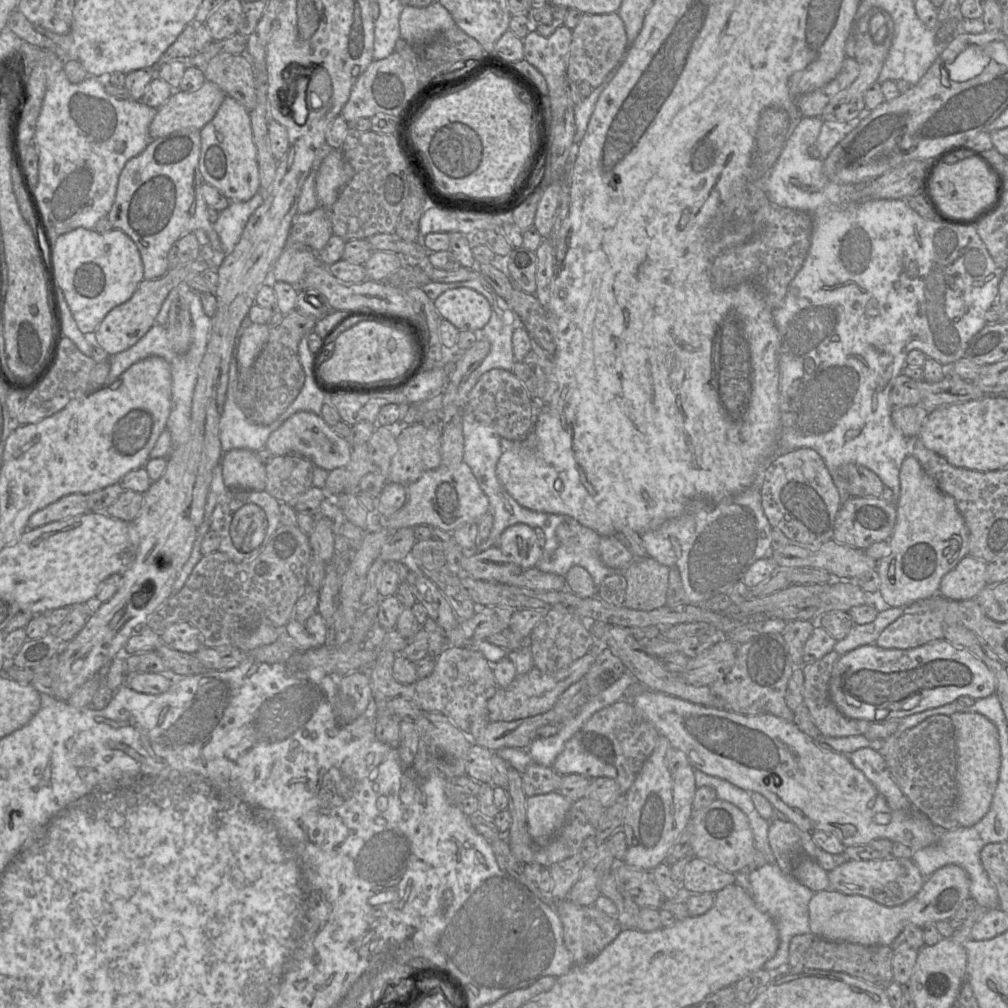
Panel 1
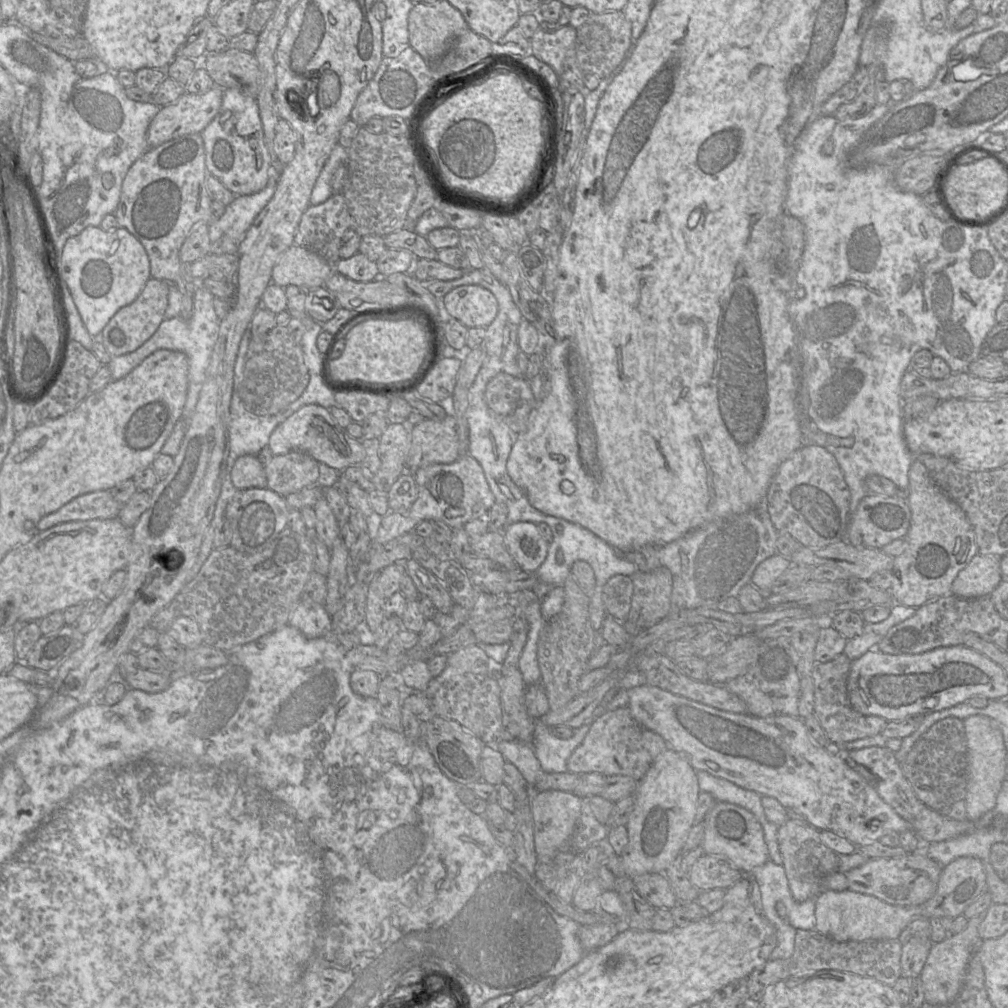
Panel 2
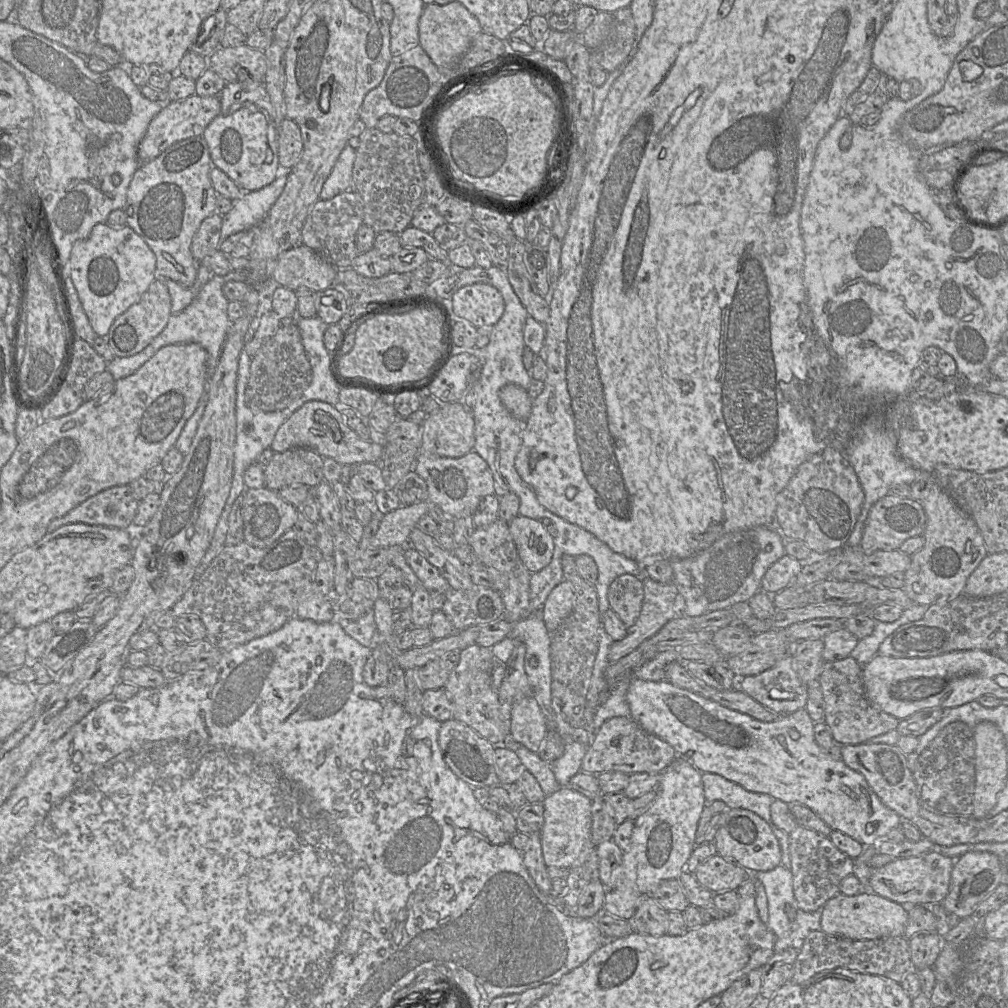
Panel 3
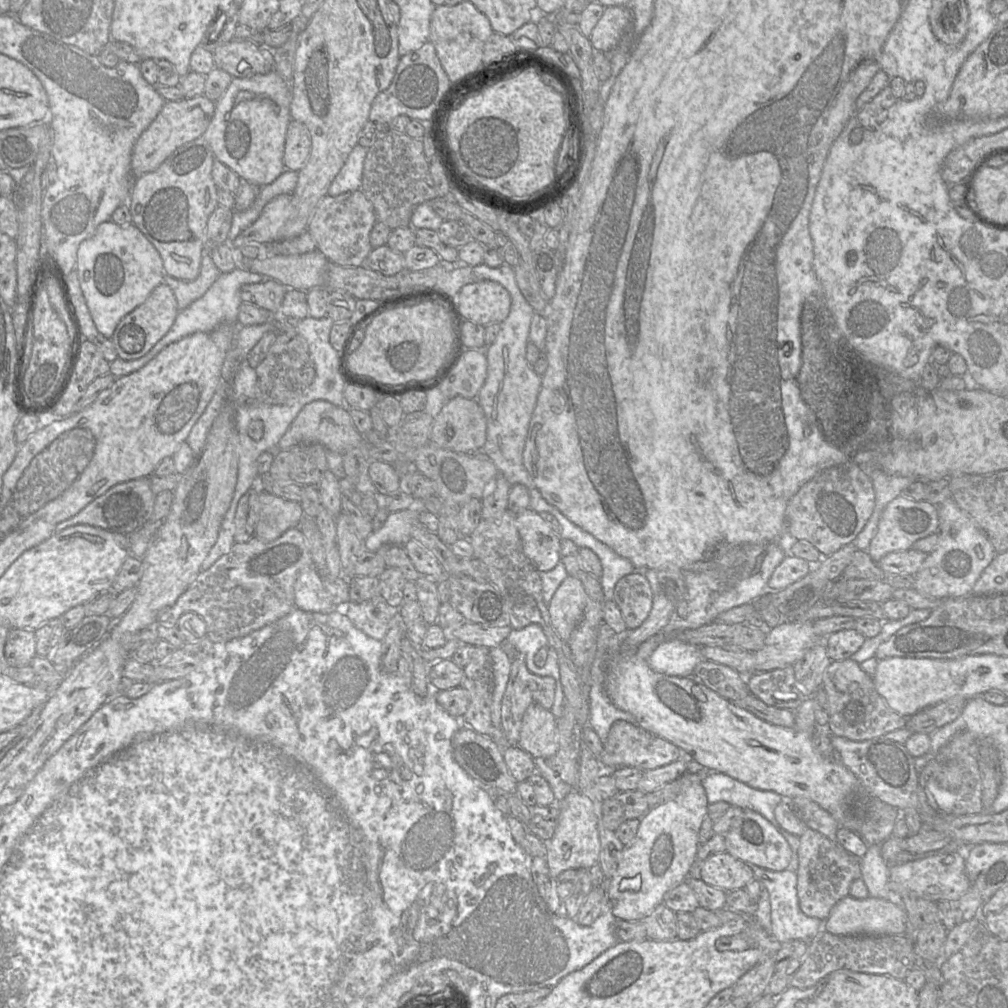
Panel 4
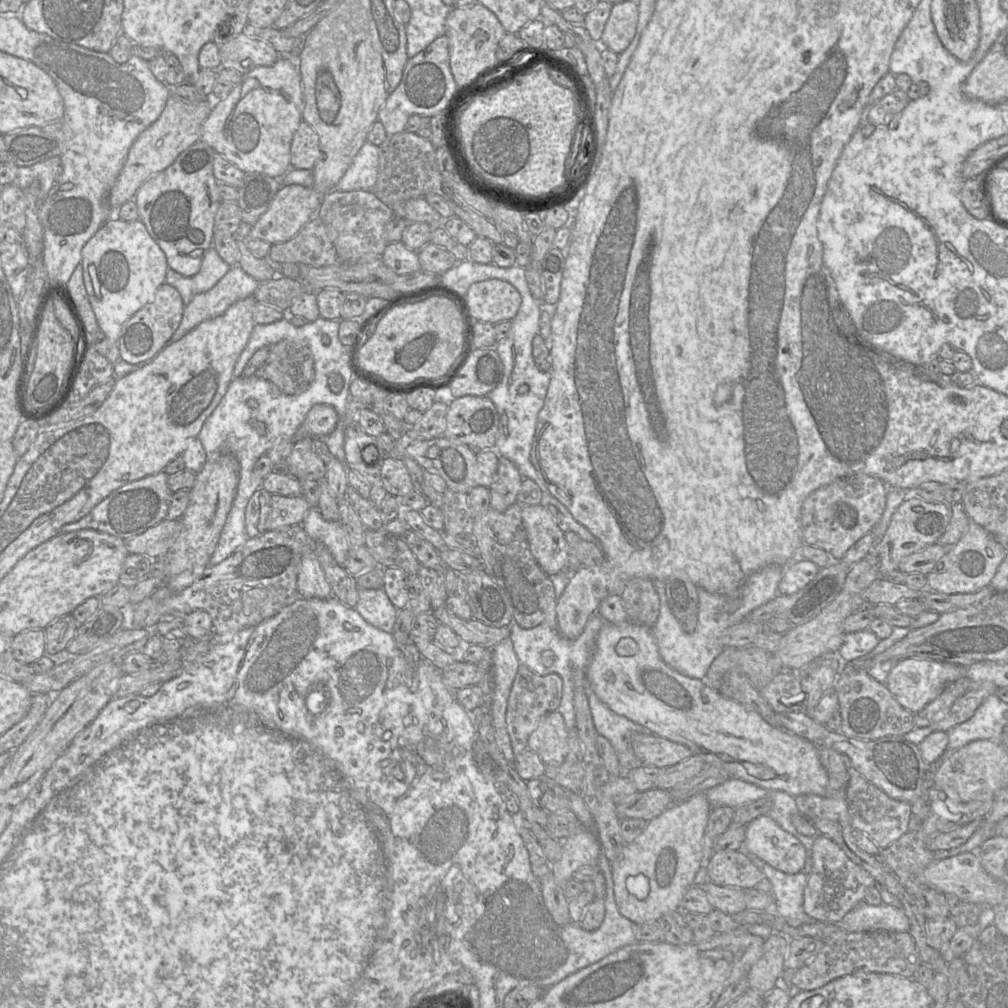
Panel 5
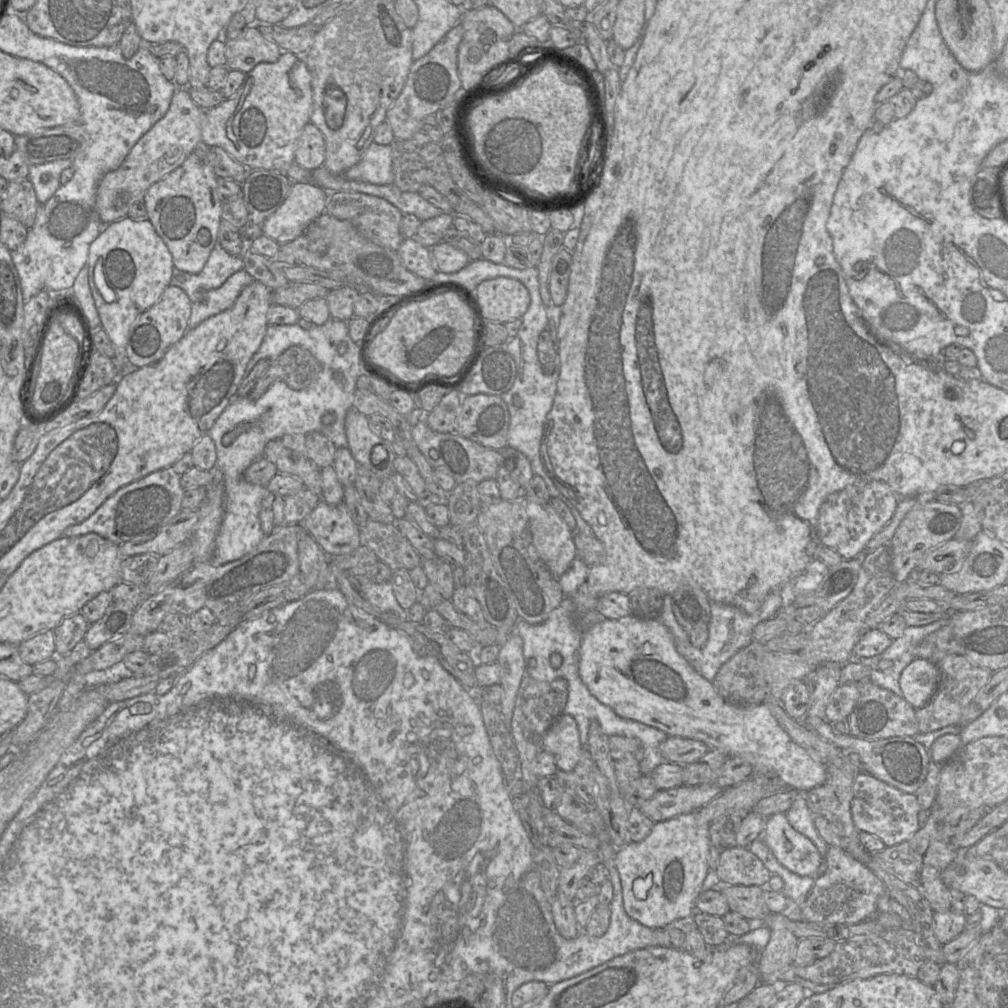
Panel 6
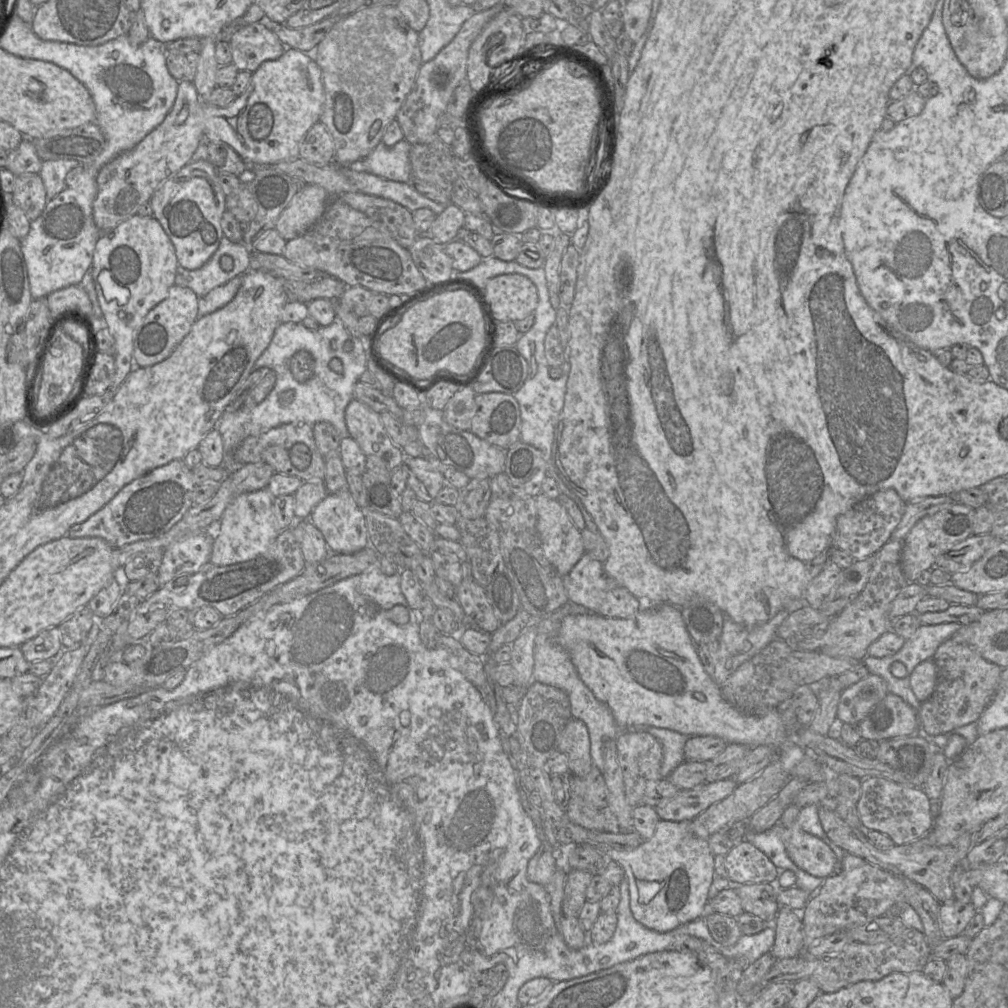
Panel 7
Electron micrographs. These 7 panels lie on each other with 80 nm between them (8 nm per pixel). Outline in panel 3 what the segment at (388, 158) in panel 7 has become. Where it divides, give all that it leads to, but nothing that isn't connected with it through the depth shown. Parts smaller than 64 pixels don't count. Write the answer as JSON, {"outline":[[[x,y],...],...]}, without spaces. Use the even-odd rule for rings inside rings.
{"outline":[[[349,145],[343,148],[330,175],[323,184],[319,199],[332,199],[342,192],[351,190],[355,155],[355,148]]]}

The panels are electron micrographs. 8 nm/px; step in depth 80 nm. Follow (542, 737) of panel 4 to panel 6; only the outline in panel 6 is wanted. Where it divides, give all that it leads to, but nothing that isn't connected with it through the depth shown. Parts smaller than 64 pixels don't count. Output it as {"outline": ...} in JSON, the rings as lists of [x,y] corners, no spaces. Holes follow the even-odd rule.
{"outline":[[[562,714],[545,734],[543,749],[554,756],[559,770],[573,770],[584,750],[575,719]]]}

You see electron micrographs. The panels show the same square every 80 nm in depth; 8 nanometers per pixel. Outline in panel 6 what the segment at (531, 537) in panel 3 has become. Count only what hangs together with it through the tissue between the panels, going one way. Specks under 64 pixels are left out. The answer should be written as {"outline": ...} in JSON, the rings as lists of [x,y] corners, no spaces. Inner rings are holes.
{"outline":[[[528,502],[526,511],[534,547],[550,572],[559,578],[577,558],[572,531],[548,502]]]}

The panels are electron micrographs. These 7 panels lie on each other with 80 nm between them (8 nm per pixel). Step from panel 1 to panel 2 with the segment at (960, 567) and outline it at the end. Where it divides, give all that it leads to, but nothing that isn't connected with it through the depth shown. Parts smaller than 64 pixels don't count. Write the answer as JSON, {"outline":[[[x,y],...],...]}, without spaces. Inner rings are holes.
{"outline":[[[975,555],[954,579],[952,595],[962,598],[989,596],[1004,579],[1000,562],[1001,556],[998,555]]]}

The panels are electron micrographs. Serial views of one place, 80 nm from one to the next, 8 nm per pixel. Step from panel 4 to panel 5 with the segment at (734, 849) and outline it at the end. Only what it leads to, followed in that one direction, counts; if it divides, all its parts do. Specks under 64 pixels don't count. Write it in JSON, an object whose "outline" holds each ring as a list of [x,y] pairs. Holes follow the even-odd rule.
{"outline":[[[764,815],[746,825],[743,850],[787,874],[801,872],[810,857],[805,846]]]}

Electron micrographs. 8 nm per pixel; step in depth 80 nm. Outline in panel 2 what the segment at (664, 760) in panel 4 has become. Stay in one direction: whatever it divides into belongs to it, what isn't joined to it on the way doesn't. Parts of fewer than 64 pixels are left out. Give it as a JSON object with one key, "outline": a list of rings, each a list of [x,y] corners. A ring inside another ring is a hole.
{"outline":[[[628,706],[607,711],[597,717],[581,744],[567,761],[567,771],[576,774],[599,773],[621,775],[640,780],[663,753],[668,744],[657,733],[641,726],[631,715]]]}

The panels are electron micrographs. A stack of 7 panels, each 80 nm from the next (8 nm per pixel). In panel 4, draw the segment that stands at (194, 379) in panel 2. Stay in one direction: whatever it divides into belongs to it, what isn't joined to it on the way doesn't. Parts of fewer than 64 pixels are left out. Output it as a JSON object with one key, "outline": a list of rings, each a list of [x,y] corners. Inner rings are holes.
{"outline":[[[235,268],[229,272],[221,273],[210,288],[197,300],[186,308],[180,310],[169,331],[142,357],[132,360],[116,358],[110,363],[110,373],[116,378],[137,371],[151,361],[164,347],[195,332],[207,332],[222,323],[238,322],[238,311],[244,303],[240,297],[241,287],[263,281],[264,276],[245,268]]]}

